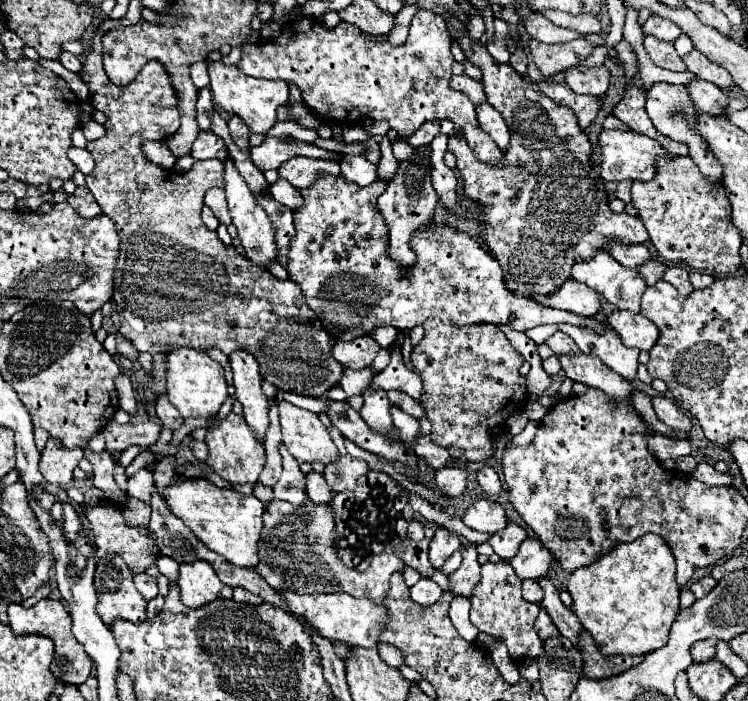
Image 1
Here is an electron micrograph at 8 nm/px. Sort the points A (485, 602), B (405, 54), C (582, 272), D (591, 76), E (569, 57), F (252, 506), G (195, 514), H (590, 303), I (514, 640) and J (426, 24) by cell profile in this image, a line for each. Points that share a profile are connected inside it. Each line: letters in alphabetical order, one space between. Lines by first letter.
A I
B J
C
D
E
F G
H

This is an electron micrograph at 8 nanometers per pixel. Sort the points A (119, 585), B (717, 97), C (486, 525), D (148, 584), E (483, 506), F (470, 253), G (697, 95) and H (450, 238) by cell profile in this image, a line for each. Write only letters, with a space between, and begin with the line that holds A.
A
B G
C E
D
F H

